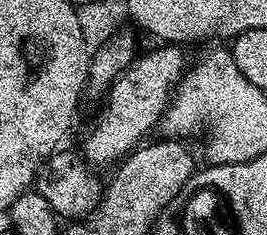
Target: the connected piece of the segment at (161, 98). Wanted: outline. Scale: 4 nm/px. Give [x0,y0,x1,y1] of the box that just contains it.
[83,46,187,165]

